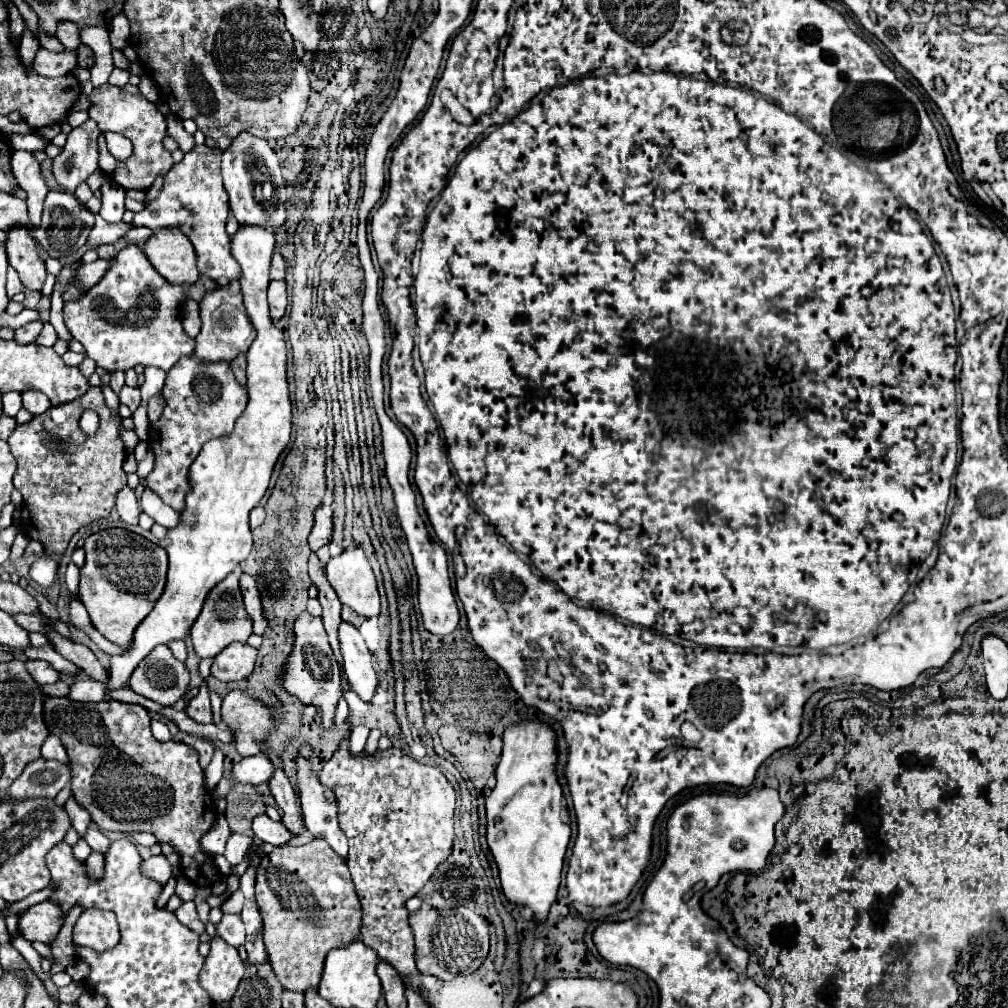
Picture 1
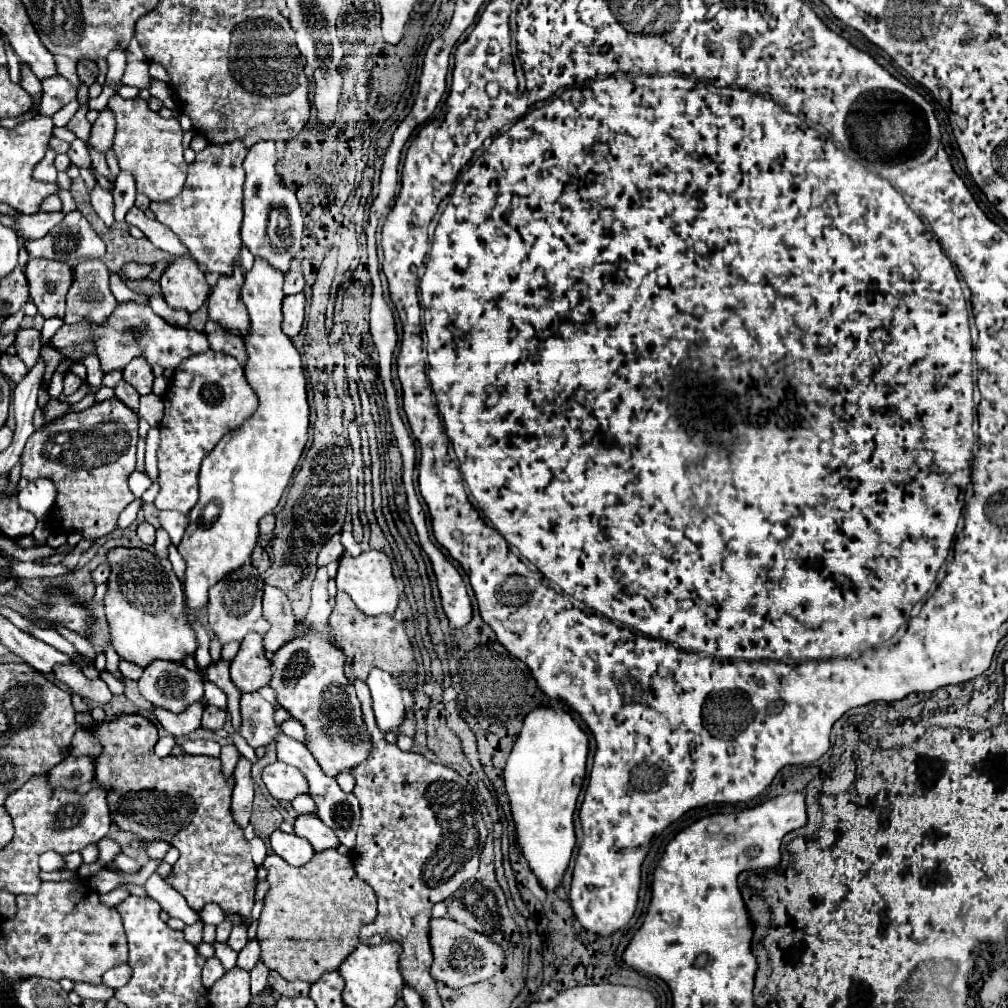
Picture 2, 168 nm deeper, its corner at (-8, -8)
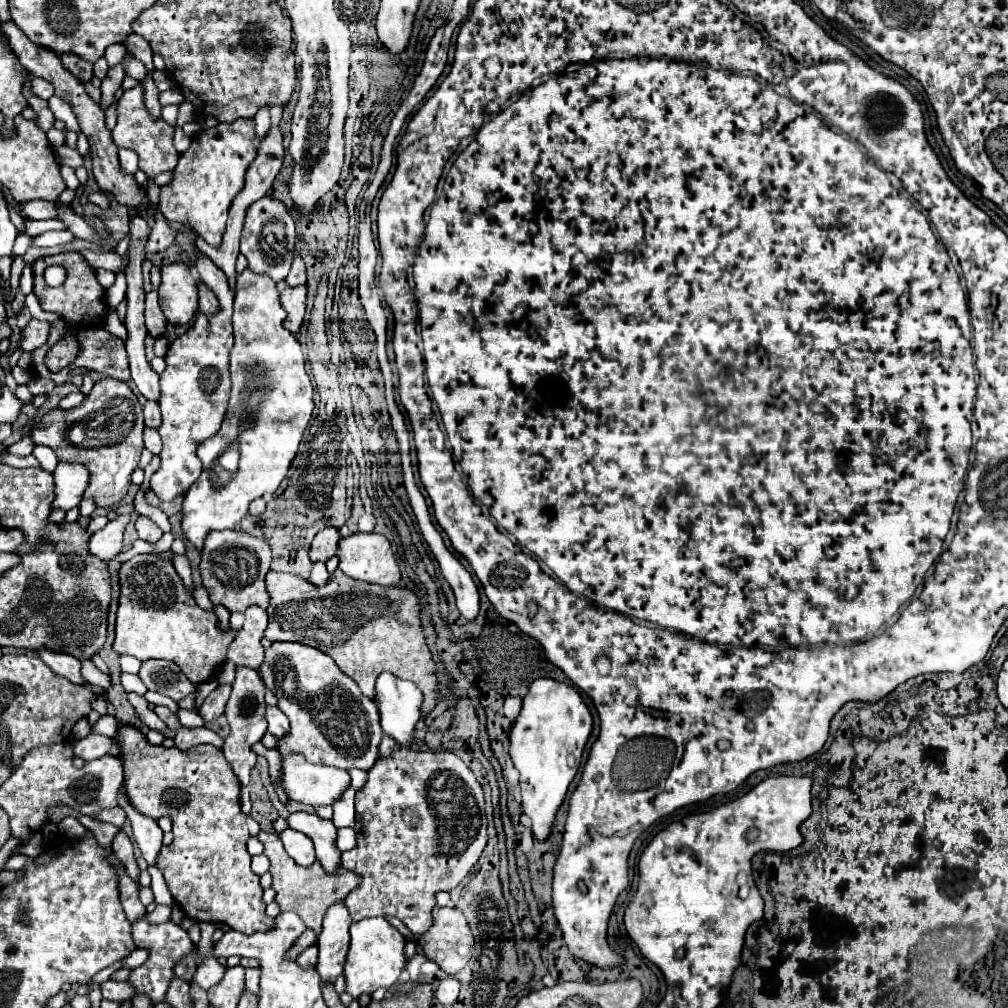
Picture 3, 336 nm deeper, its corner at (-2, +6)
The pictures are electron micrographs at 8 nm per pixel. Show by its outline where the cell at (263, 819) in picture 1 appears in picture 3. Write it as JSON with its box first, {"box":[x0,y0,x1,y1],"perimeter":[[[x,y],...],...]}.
{"box":[279,828,315,866],"perimeter":[[[287,828],[287,830],[279,832],[279,838],[281,838],[281,842],[283,842],[287,854],[289,854],[297,864],[309,866],[309,864],[315,860],[313,842],[311,842],[305,834]]]}

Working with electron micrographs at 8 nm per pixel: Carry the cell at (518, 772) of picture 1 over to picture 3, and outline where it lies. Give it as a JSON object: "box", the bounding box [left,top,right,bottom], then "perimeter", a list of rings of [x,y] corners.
{"box":[509,678,593,842],"perimeter":[[[539,678],[529,686],[521,712],[509,732],[509,756],[521,774],[521,806],[523,812],[531,818],[531,830],[539,842],[547,842],[551,836],[557,810],[563,804],[569,784],[579,770],[581,754],[591,728],[593,718],[575,688],[549,678]]]}

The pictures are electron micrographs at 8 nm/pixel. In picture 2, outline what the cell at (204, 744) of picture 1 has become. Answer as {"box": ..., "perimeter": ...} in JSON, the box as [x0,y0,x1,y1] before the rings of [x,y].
{"box":[175,736,221,756],"perimeter":[[[175,736],[175,744],[181,746],[187,754],[203,754],[203,756],[219,756],[221,746],[213,740],[191,740],[185,736]]]}

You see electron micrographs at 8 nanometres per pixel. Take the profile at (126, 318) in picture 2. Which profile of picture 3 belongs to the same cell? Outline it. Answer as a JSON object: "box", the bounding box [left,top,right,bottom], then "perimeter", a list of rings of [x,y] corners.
{"box":[21,320,49,350],"perimeter":[[[31,320],[25,328],[23,328],[23,342],[21,348],[23,350],[35,350],[39,346],[43,346],[47,342],[49,336],[49,322],[39,322],[39,320]]]}

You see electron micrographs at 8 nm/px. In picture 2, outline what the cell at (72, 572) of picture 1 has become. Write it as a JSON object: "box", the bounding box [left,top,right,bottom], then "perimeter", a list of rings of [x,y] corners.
{"box":[105,642,121,679],"perimeter":[[[107,642],[105,657],[106,657],[106,669],[110,673],[112,673],[117,679],[120,679],[121,675],[118,670],[118,665],[121,659],[115,652],[110,642]]]}

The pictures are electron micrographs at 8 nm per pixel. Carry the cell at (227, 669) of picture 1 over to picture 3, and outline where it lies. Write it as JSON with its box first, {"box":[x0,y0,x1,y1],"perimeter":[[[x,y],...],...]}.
{"box":[227,606,267,668],"perimeter":[[[249,606],[249,610],[245,610],[245,624],[229,646],[227,660],[231,660],[235,666],[259,668],[263,664],[261,638],[265,626],[267,626],[267,612],[261,610],[259,606]]]}

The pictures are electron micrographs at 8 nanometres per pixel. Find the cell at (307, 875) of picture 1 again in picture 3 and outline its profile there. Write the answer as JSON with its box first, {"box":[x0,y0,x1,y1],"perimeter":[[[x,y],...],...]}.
{"box":[257,832,361,934],"perimeter":[[[259,832],[257,838],[265,846],[265,856],[271,860],[269,872],[273,876],[273,890],[277,894],[275,902],[279,904],[281,912],[287,912],[287,910],[297,912],[301,916],[301,920],[305,922],[305,926],[309,930],[313,930],[315,934],[319,934],[321,920],[323,920],[323,914],[327,912],[327,908],[333,906],[335,902],[343,902],[345,896],[361,884],[361,876],[343,866],[339,866],[333,874],[329,874],[329,872],[325,872],[321,862],[313,862],[307,868],[299,866],[293,858],[289,858],[289,854],[285,852],[285,848],[275,832]]]}

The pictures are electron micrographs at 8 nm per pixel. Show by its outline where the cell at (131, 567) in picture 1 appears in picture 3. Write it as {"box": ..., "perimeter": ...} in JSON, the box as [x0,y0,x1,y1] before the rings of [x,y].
{"box":[113,556,235,684],"perimeter":[[[155,556],[149,560],[149,564],[131,566],[131,562],[123,562],[119,568],[119,606],[117,606],[117,622],[115,622],[115,642],[113,650],[117,654],[135,656],[139,660],[151,660],[151,658],[163,658],[171,660],[177,666],[183,668],[183,672],[189,676],[193,684],[201,684],[213,676],[213,670],[217,670],[227,656],[227,646],[233,642],[235,632],[229,630],[223,634],[217,628],[217,616],[213,612],[201,610],[189,594],[185,594],[185,588],[181,586],[181,578],[177,578],[177,572],[173,570],[173,564],[161,556]]]}

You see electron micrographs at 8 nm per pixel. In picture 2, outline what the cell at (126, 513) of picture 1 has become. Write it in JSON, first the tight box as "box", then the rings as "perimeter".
{"box":[137,522,155,546],"perimeter":[[[141,522],[141,524],[139,524],[137,536],[139,536],[141,542],[145,542],[145,544],[149,544],[149,546],[155,544],[155,528],[153,528],[151,524],[147,524],[147,522]]]}

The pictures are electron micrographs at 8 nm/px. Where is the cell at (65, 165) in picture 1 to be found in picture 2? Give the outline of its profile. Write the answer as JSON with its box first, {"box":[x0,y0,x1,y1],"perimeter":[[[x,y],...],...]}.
{"box":[91,108,115,152],"perimeter":[[[103,108],[99,112],[99,118],[95,120],[93,124],[93,130],[91,130],[91,146],[95,146],[97,150],[101,152],[107,152],[111,148],[111,140],[113,140],[113,134],[115,134],[115,116],[109,108]]]}

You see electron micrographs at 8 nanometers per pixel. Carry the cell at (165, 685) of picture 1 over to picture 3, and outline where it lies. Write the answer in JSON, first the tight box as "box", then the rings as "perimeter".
{"box":[139,660,195,702],"perimeter":[[[145,660],[141,664],[139,678],[147,690],[155,690],[181,702],[185,696],[195,692],[195,684],[181,672],[181,668],[169,660]]]}

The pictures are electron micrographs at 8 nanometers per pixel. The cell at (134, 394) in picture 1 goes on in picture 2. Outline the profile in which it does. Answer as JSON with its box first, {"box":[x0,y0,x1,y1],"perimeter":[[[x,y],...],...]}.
{"box":[115,380,139,412],"perimeter":[[[121,380],[121,382],[115,386],[115,396],[117,396],[123,404],[127,404],[133,412],[139,410],[139,394],[137,394],[135,388],[133,388],[131,384],[127,384],[125,380]]]}

